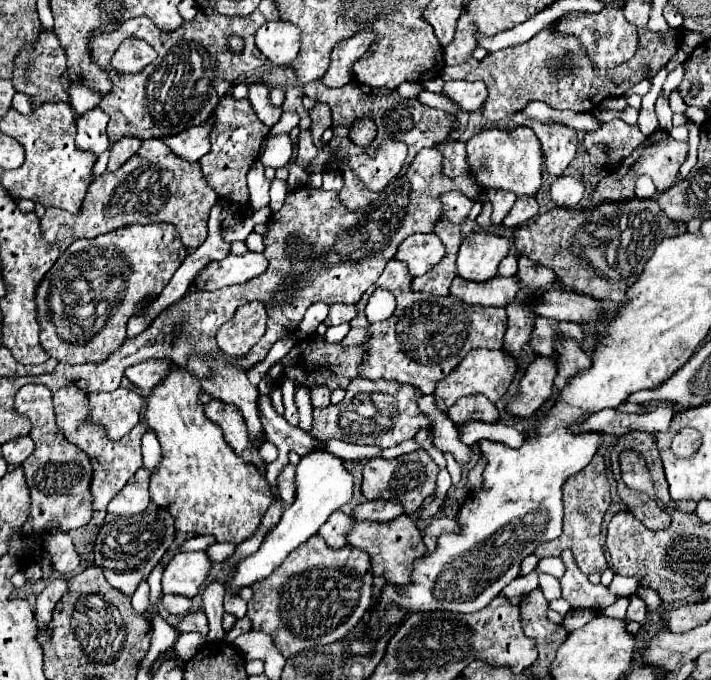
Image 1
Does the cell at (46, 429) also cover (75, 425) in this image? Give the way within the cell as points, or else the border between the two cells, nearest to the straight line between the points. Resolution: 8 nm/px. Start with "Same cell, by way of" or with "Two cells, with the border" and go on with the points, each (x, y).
Two cells, with the border (53, 393), (53, 409), (59, 431), (68, 439), (69, 443), (83, 450), (91, 462), (93, 472), (89, 489), (92, 503)

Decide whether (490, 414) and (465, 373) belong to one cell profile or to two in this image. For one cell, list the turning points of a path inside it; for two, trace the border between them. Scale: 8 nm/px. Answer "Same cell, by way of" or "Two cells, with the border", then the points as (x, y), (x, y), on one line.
Two cells, with the border (449, 409), (460, 398), (469, 395), (484, 395), (486, 398), (488, 398), (490, 402), (495, 403)

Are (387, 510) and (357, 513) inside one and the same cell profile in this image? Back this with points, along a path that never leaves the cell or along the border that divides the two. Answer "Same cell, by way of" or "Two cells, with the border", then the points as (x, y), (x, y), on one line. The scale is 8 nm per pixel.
Same cell, by way of (369, 515)

